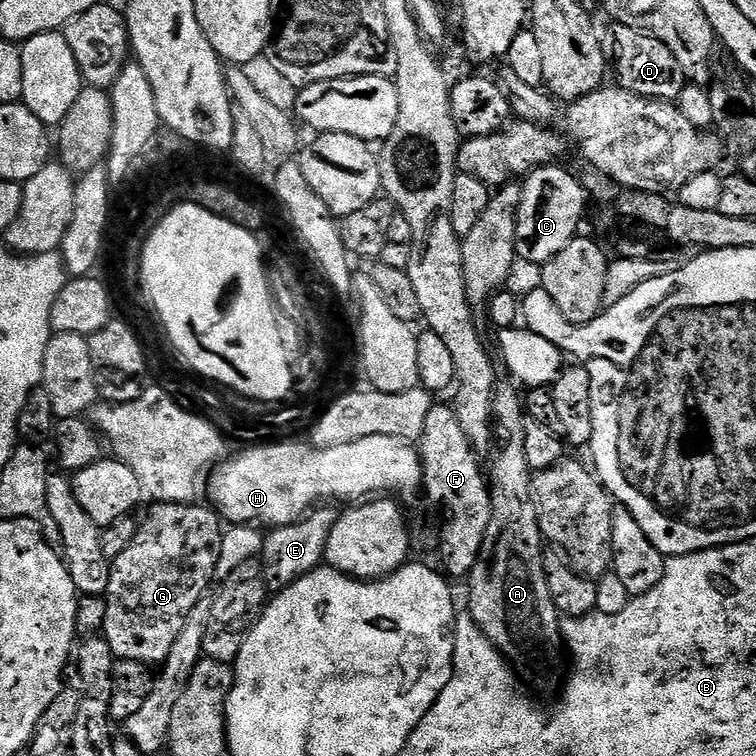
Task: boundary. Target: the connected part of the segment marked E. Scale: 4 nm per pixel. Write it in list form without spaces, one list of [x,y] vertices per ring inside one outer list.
[[[317,506],[295,524],[287,524],[281,528],[272,528],[264,537],[264,545],[258,557],[260,572],[264,575],[264,585],[269,593],[281,592],[298,582],[306,574],[324,564],[326,542],[330,538],[330,530],[334,530],[334,522],[338,515],[332,506]]]

